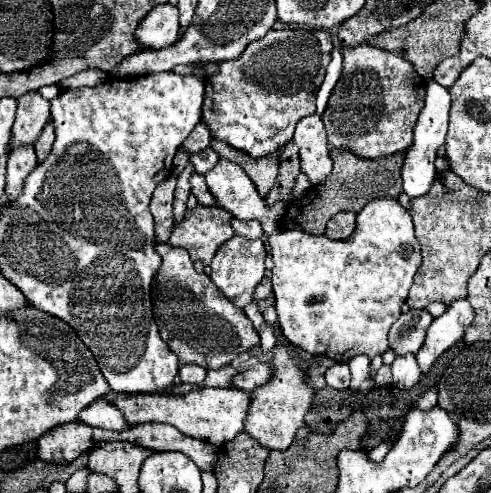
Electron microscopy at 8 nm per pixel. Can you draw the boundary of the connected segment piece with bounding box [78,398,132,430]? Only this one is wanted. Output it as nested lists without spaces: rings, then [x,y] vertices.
[[[98,398],[92,404],[88,404],[80,412],[78,420],[88,424],[88,426],[106,428],[106,430],[128,430],[128,428],[132,428],[130,424],[124,424],[124,418],[120,416],[120,412],[116,412],[116,408],[112,408],[112,404],[108,404],[104,398]]]

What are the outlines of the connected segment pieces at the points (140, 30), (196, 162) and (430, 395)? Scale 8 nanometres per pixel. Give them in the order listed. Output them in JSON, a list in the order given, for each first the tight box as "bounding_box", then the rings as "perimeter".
[{"bounding_box":[136,4,178,50],"perimeter":[[[174,4],[154,6],[136,28],[136,42],[140,48],[162,50],[178,40],[178,8]]]},{"bounding_box":[190,150,220,174],"perimeter":[[[212,150],[212,154],[192,154],[192,156],[190,156],[190,162],[192,162],[192,166],[194,166],[194,170],[196,170],[198,174],[206,174],[208,170],[212,170],[212,168],[216,166],[218,158],[220,158],[220,156]]]},{"bounding_box":[414,388,436,410],"perimeter":[[[432,388],[430,392],[426,392],[418,402],[414,402],[414,410],[430,410],[432,406],[436,406],[436,388]]]}]

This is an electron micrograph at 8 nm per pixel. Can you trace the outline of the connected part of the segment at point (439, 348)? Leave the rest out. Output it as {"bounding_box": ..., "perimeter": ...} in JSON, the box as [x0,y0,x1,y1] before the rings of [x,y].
{"bounding_box":[416,300,474,372],"perimeter":[[[456,300],[448,306],[448,310],[434,318],[432,326],[428,328],[426,342],[422,344],[420,352],[416,354],[416,362],[422,372],[428,372],[430,366],[442,356],[448,348],[462,340],[468,326],[474,322],[474,310],[470,308],[468,300]]]}

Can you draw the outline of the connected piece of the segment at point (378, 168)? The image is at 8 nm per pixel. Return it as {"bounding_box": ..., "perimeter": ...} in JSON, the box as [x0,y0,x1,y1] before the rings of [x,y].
{"bounding_box":[280,150,402,234],"perimeter":[[[332,150],[330,158],[334,162],[332,172],[324,182],[310,188],[300,200],[292,202],[282,216],[280,230],[302,230],[308,234],[324,234],[326,222],[344,210],[360,212],[364,204],[368,204],[374,198],[380,196],[392,196],[396,198],[402,192],[402,180],[400,180],[400,164],[402,164],[402,152],[384,156],[380,160],[360,160],[358,156],[352,156],[350,152]]]}

